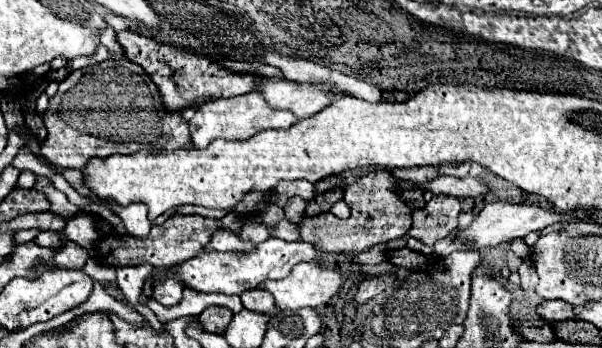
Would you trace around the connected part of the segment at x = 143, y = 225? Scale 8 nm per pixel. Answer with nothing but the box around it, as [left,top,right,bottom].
[107,201,151,237]

